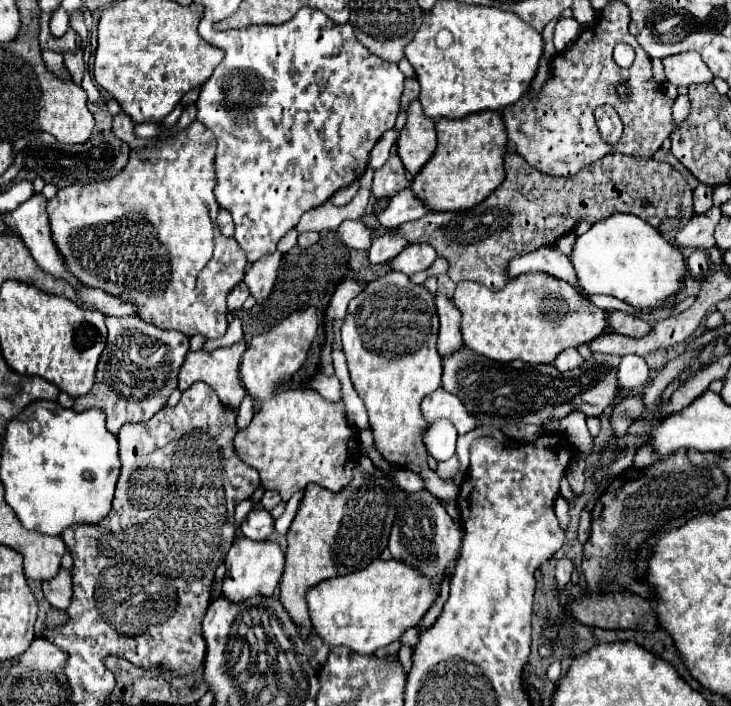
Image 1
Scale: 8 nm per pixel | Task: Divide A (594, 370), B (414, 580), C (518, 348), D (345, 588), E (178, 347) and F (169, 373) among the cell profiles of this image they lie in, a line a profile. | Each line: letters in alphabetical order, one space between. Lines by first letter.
A
B D
C
E F

